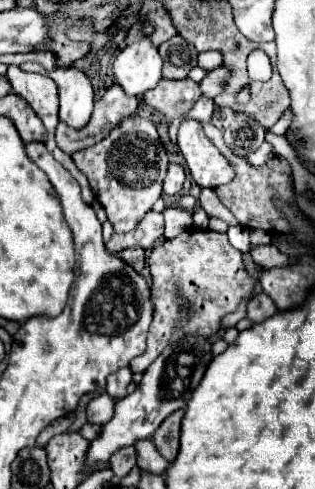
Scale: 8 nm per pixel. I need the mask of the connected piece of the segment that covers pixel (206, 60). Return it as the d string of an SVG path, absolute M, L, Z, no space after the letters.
M200 53L198 55L198 67L210 71L210 69L216 69L218 65L222 65L222 55L220 53Z

